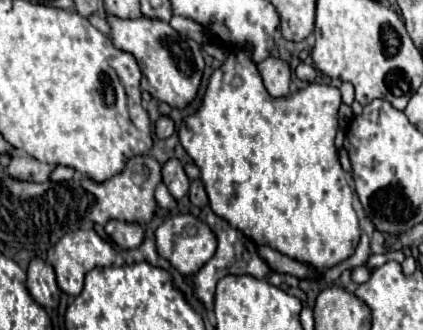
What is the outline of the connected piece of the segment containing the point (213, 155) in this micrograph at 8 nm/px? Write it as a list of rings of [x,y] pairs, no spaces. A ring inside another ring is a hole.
[[[250,54],[242,56],[242,64],[232,58],[214,70],[200,108],[182,118],[178,130],[184,150],[202,172],[202,182],[214,214],[230,222],[230,226],[244,232],[256,244],[268,244],[320,270],[350,258],[360,240],[360,224],[352,208],[354,192],[334,146],[340,104],[338,88],[316,82],[282,98],[270,96]]]

